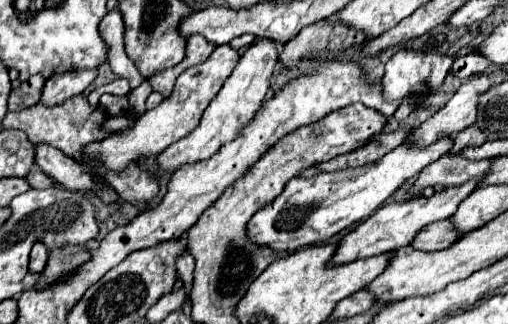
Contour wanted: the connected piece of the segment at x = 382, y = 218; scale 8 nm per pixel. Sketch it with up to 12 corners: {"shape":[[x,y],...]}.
{"shape":[[476,181],[390,203],[346,233],[328,265],[410,243],[448,219]]}

